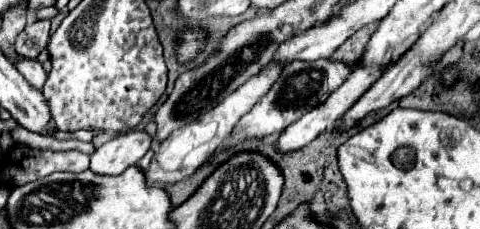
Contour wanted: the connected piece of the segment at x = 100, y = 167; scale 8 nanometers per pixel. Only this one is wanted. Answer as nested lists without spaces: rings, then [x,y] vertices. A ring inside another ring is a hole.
[[[139,130],[121,132],[91,154],[89,170],[99,176],[119,174],[129,166],[135,166],[149,150],[149,146],[151,146],[151,136],[147,136],[145,132]]]

